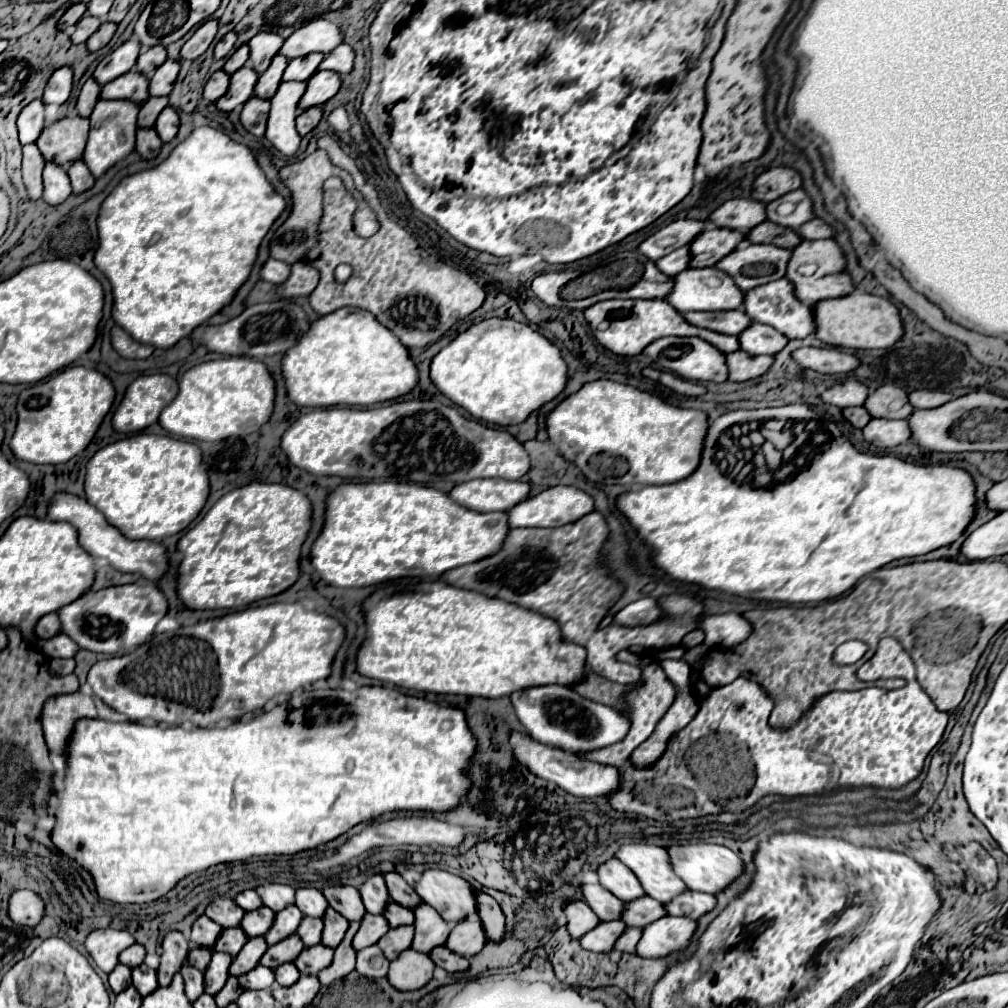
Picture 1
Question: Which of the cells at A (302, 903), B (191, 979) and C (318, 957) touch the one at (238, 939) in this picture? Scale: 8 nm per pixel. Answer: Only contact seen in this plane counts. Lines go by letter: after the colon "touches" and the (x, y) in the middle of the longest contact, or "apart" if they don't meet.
A: apart
B: apart
C: apart

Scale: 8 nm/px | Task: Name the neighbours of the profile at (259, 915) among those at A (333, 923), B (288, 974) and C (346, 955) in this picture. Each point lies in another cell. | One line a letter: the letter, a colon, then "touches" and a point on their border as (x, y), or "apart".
A: apart
B: apart
C: apart

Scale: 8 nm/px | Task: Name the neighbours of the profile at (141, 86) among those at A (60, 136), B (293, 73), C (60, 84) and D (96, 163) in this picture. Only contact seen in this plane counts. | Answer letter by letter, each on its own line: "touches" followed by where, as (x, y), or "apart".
A: apart
B: apart
C: apart
D: touches (120, 100)

